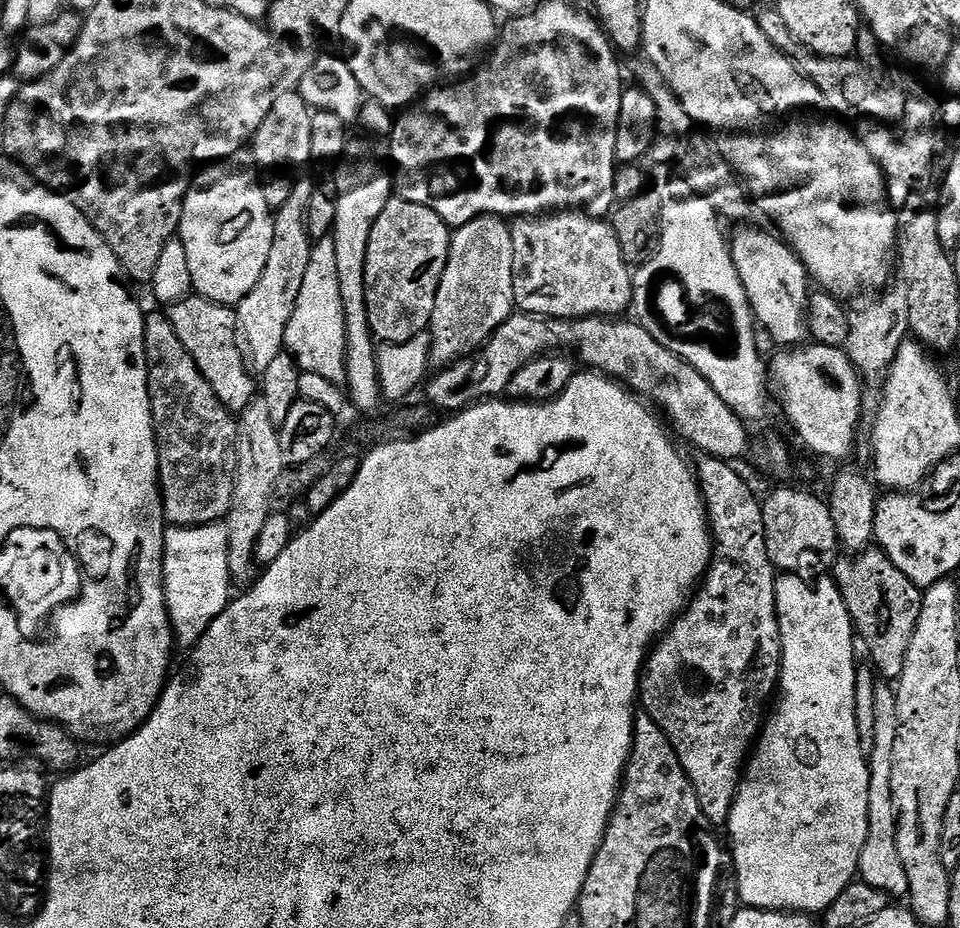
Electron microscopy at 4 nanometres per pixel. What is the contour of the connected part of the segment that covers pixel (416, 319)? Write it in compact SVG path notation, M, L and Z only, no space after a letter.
M393 198L384 207L382 214L378 214L378 222L374 222L366 250L366 314L372 335L377 341L384 340L380 342L388 346L405 344L429 331L438 286L446 270L451 245L449 225L438 214L434 214L434 210Z

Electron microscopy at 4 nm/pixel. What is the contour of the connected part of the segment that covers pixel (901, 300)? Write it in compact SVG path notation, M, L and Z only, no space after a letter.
M892 286L876 299L880 298L881 300L874 301L865 312L851 317L851 332L846 351L849 362L865 381L883 381L892 368L898 350L910 336L906 290L902 286Z

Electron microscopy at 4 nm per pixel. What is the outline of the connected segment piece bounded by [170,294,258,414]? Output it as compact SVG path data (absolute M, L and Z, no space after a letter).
M193 294L171 305L170 319L174 334L178 334L178 342L182 342L186 354L194 358L194 366L198 366L202 378L210 382L210 390L214 390L214 394L229 412L243 412L244 407L257 399L258 384L244 362L235 311L231 307L207 300L205 296Z

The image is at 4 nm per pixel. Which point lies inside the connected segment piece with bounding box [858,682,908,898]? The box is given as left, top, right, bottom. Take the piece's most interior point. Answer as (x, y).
(881, 867)

